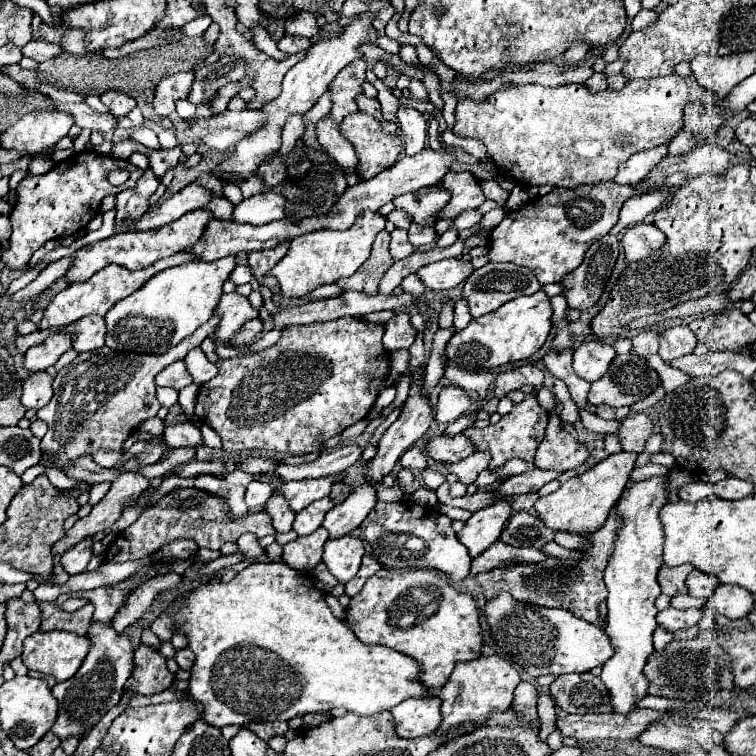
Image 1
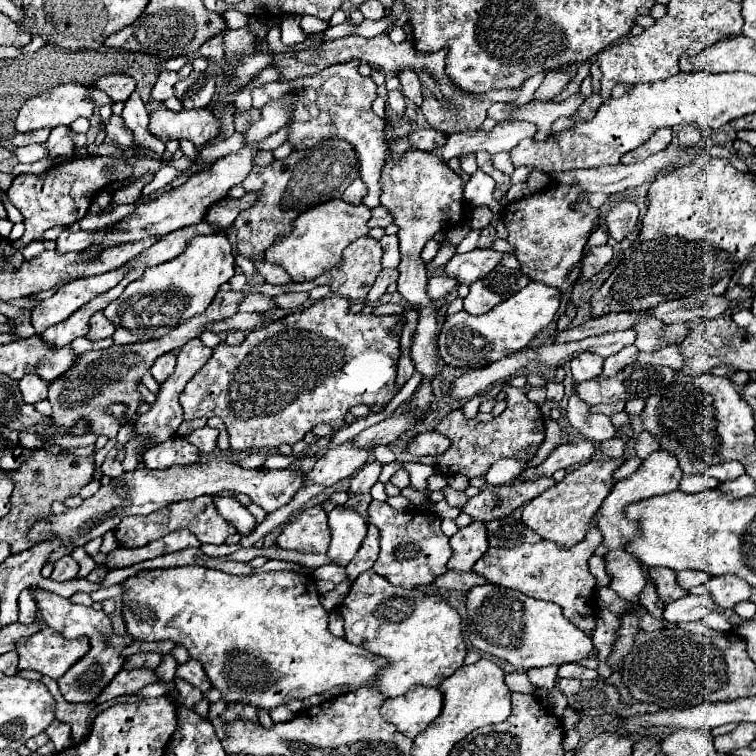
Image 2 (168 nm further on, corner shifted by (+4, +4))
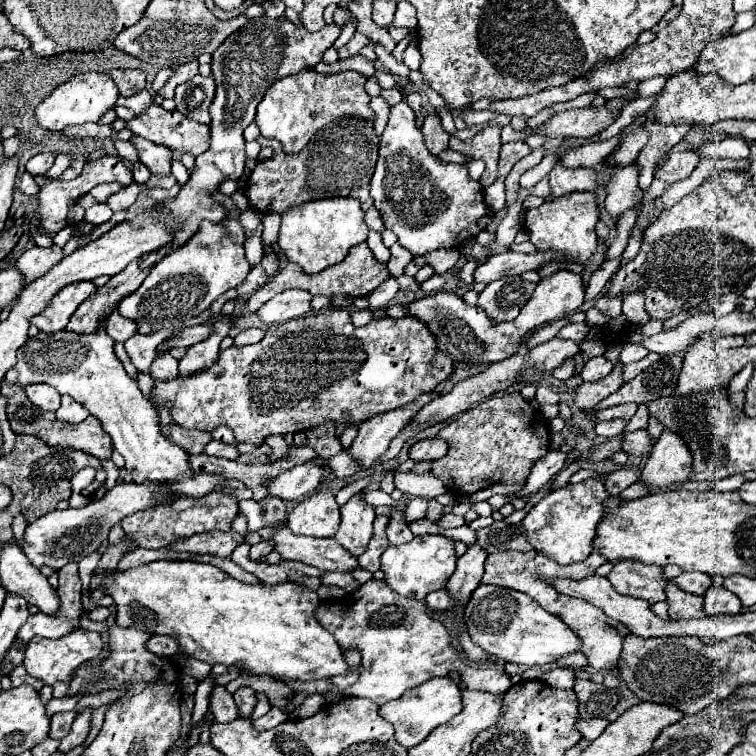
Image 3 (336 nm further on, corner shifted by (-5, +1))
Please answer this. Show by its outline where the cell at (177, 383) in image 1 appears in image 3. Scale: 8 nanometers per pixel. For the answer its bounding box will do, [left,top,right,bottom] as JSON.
[151,352,179,380]

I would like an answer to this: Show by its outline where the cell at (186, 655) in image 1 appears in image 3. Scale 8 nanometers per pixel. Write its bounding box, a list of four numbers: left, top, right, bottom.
[209,686,239,722]

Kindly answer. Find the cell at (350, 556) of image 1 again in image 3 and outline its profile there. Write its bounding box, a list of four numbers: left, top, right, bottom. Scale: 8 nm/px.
[335,492,375,556]

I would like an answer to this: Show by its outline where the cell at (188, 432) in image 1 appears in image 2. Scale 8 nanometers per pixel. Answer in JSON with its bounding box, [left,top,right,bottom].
[184,425,218,453]

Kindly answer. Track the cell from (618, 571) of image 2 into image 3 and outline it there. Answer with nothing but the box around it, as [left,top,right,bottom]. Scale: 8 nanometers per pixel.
[641,428,693,492]

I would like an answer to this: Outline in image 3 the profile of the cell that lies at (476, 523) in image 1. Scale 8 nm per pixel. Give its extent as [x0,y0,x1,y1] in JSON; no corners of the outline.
[447,546,487,606]

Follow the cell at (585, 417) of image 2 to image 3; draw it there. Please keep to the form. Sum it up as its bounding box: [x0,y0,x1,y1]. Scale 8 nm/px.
[623,430,655,456]

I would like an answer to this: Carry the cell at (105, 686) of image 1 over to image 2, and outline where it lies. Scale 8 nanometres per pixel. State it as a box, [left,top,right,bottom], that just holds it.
[34,591,133,703]

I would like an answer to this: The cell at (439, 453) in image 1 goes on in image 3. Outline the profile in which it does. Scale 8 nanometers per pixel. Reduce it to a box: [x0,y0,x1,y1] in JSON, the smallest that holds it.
[409,438,449,462]

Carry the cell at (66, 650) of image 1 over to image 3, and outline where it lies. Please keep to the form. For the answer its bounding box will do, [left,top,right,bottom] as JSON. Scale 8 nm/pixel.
[23,628,103,686]

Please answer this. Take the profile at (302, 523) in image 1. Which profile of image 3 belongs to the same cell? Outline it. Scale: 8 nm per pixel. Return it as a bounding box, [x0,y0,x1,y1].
[365,490,395,506]

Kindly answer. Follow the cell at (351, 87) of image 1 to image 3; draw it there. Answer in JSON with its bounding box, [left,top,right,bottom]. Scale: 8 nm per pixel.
[255,70,373,154]

